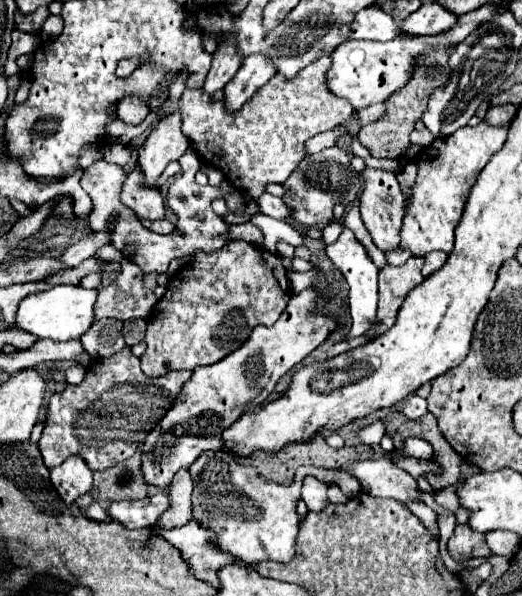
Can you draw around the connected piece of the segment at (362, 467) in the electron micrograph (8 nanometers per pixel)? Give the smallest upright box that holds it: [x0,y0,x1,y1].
[351,457,419,502]

